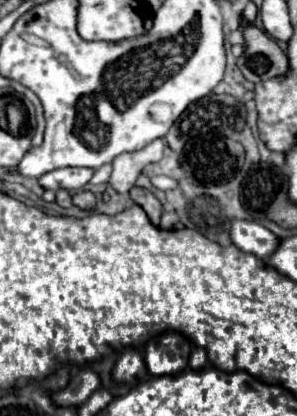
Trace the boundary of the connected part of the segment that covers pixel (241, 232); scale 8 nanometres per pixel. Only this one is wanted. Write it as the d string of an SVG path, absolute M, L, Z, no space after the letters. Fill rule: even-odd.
M231 219L229 229L231 241L245 253L253 253L257 257L271 255L279 243L279 239L261 223L245 221L245 219Z

